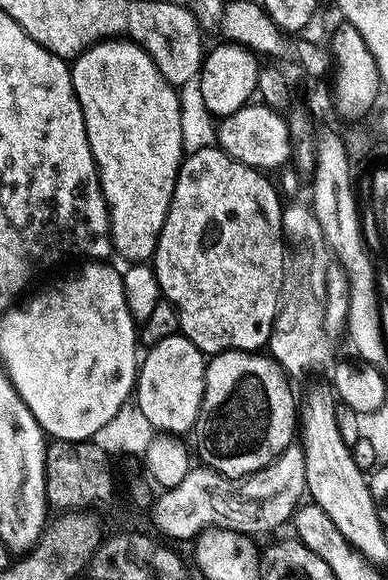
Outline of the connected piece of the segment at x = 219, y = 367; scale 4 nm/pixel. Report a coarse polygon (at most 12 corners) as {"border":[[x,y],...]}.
{"border":[[266,352],[206,363],[192,431],[241,480],[295,441],[291,379]]}

